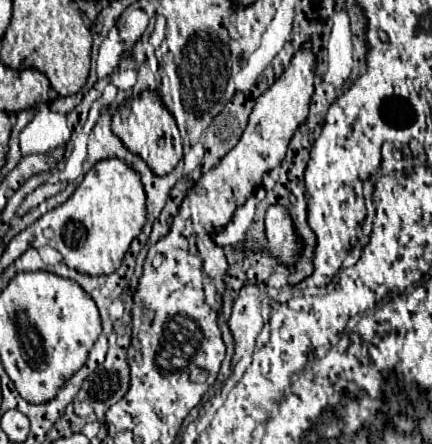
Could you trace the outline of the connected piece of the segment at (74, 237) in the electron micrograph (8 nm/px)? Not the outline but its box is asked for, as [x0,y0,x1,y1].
[24,159,146,277]

